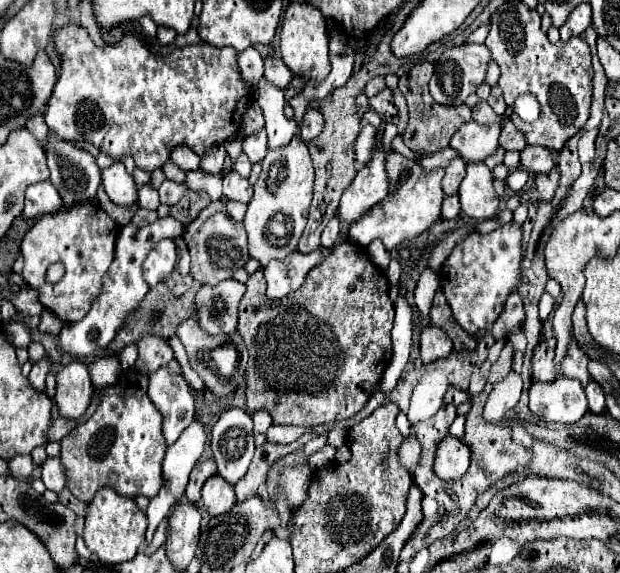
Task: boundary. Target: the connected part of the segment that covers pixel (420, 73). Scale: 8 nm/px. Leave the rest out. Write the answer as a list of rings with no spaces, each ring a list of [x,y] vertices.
[[[421,63],[421,65],[415,65],[409,73],[405,73],[405,75],[399,77],[399,89],[405,95],[407,105],[409,105],[409,125],[405,129],[403,141],[405,141],[405,145],[413,153],[421,151],[425,155],[431,155],[431,153],[447,147],[451,135],[461,125],[465,125],[465,123],[471,121],[471,109],[467,105],[461,105],[461,107],[443,107],[443,105],[439,105],[439,103],[433,101],[433,97],[429,95],[429,77],[431,75],[433,75],[433,65],[431,63]]]

